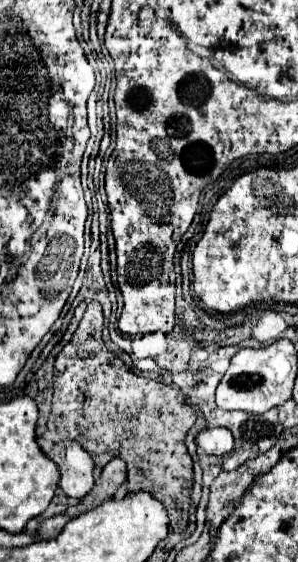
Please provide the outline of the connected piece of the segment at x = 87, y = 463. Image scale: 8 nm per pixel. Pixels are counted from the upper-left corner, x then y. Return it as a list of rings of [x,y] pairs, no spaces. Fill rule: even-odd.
[[[60,441],[46,453],[60,469],[60,487],[68,497],[82,499],[94,487],[94,459],[76,441]]]

